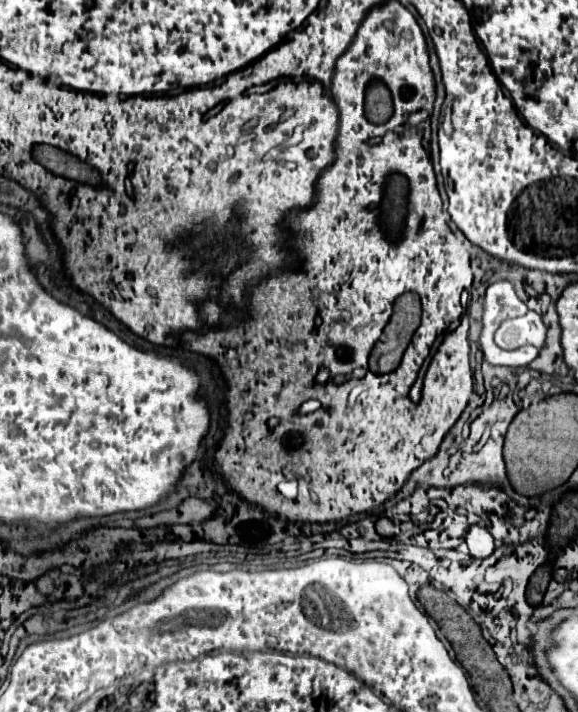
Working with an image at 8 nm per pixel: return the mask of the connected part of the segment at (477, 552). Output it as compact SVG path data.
M472 526L468 536L466 536L466 544L468 544L468 550L470 550L472 558L484 560L492 554L492 536L490 536L488 528Z

